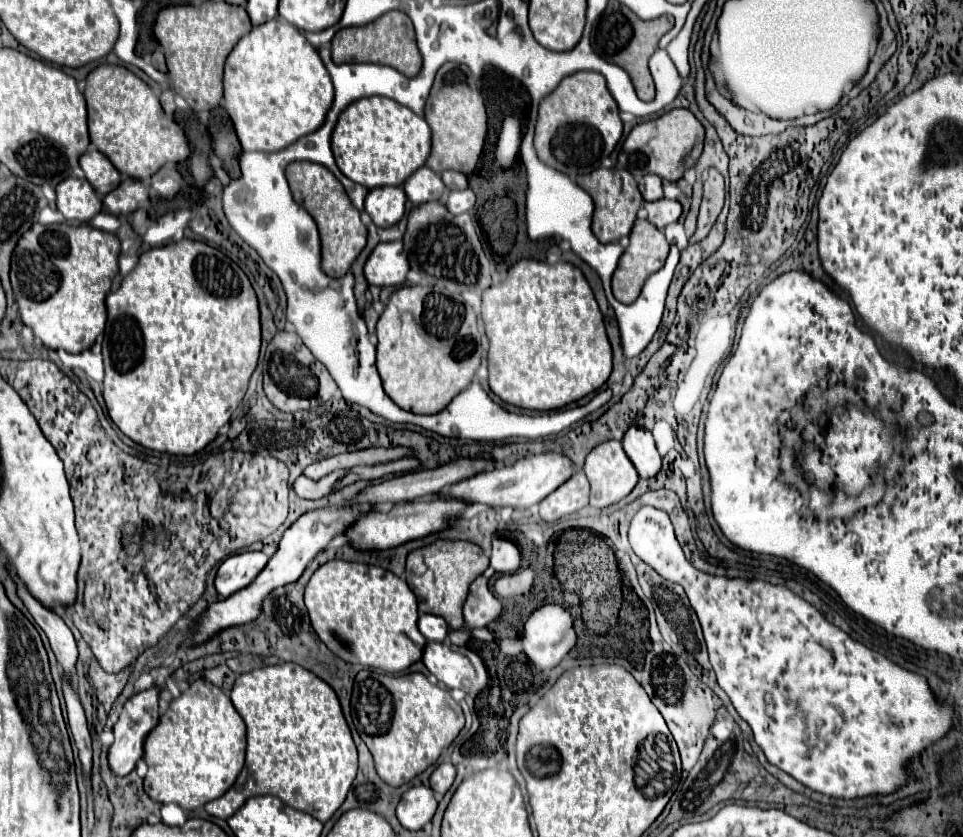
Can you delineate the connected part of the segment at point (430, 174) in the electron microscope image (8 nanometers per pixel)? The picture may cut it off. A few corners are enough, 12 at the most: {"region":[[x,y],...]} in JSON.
{"region":[[423,166],[403,184],[413,204],[439,200],[447,188]]}

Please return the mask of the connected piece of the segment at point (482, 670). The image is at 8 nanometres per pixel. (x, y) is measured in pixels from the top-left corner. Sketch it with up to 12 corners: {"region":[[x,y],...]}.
{"region":[[429,642],[423,662],[451,690],[477,694],[489,682],[466,647]]}

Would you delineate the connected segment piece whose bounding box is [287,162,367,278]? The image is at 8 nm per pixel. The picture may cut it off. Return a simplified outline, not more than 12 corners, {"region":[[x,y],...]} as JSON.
{"region":[[291,162],[295,202],[317,222],[323,270],[345,276],[367,228],[321,164]]}

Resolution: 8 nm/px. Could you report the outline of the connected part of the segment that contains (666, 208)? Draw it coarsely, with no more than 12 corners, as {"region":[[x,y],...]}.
{"region":[[677,200],[645,202],[649,222],[659,230],[677,222],[683,208]]}

